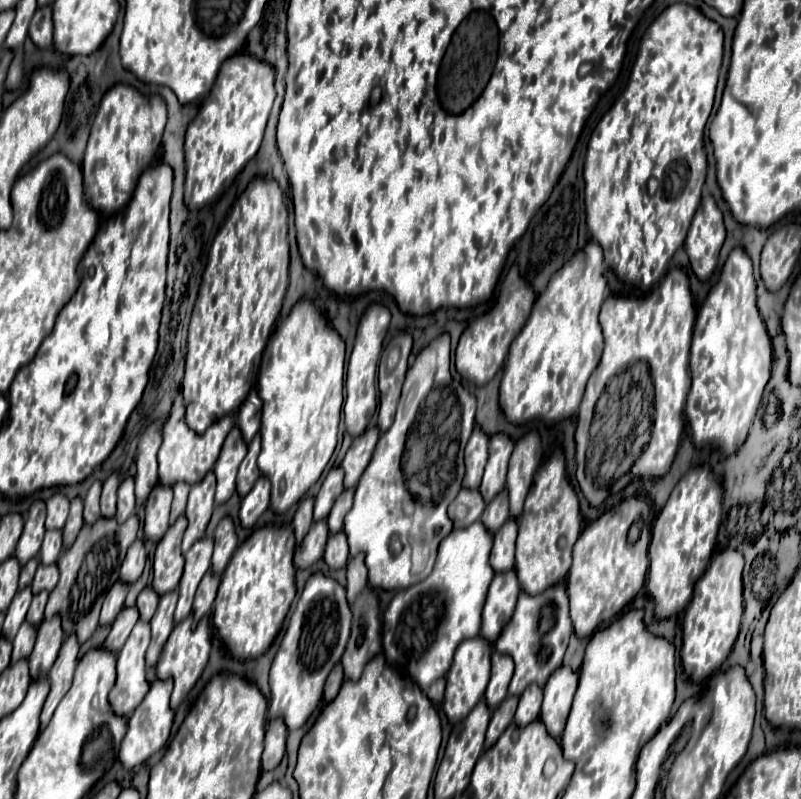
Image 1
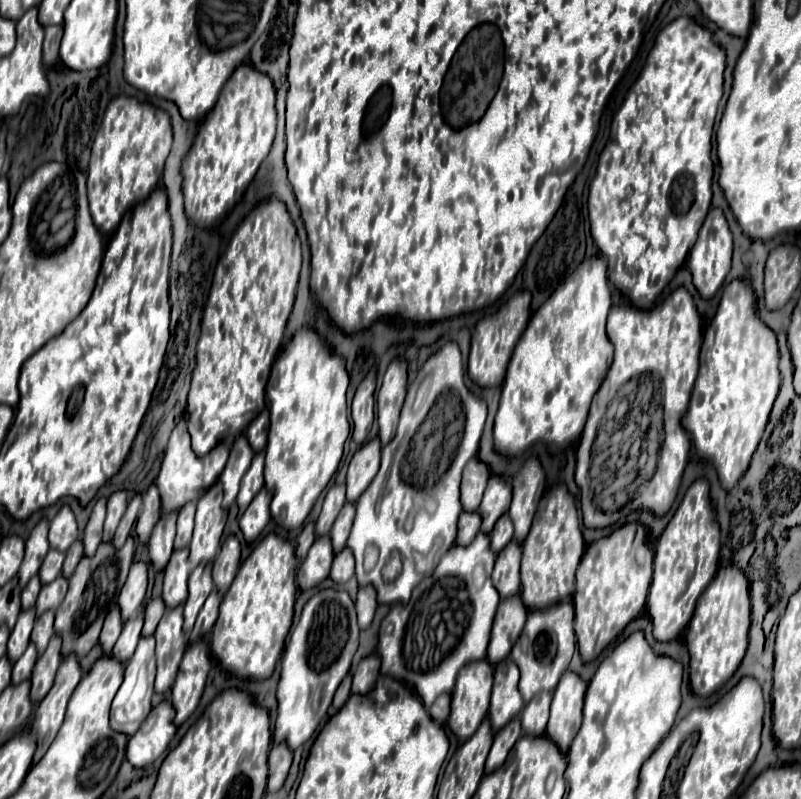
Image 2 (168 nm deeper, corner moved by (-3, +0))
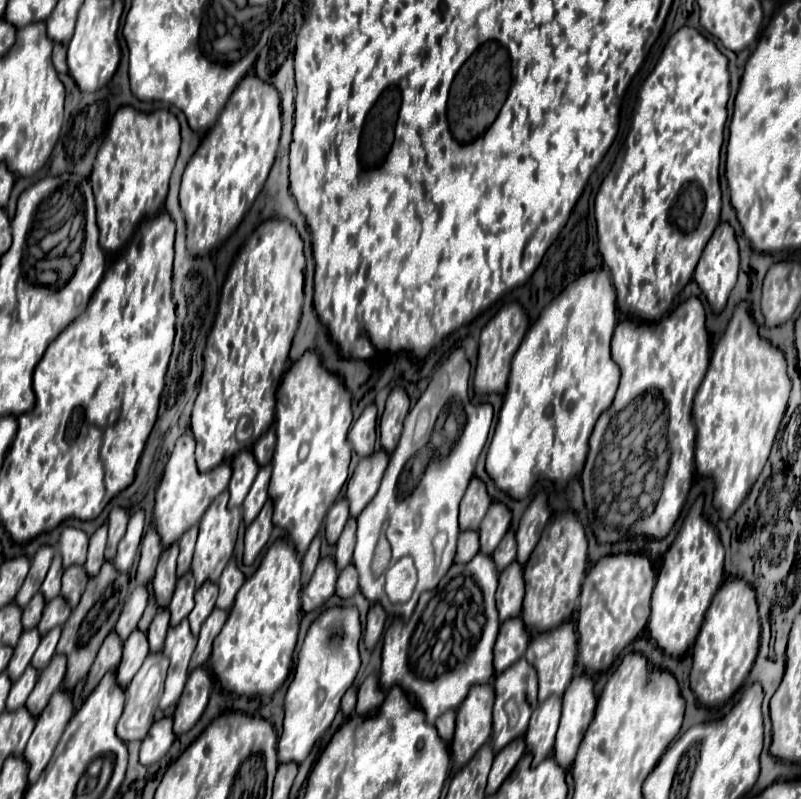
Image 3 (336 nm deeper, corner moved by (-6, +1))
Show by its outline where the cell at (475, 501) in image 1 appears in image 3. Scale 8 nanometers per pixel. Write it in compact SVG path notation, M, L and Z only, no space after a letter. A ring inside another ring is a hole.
M463 530L459 534L455 562L465 564L467 560L471 560L471 556L475 556L475 552L479 552L479 532L477 530Z

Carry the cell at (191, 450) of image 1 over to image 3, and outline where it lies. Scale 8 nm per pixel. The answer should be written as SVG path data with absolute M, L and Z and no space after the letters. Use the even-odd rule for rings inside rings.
M187 430L175 444L175 450L169 458L169 462L165 464L165 472L161 478L161 484L157 488L155 494L155 528L161 536L161 544L173 544L175 540L179 540L179 536L191 528L193 524L199 524L203 512L209 508L211 500L215 496L219 496L231 478L231 466L229 464L219 464L209 472L199 472L195 459L195 440L191 436L191 430Z

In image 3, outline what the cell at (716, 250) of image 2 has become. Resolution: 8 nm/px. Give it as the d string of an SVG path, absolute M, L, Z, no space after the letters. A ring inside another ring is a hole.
M721 222L713 236L709 238L701 258L699 258L699 264L695 268L695 282L699 284L701 292L705 294L709 306L713 312L721 312L725 302L727 302L727 296L729 292L733 290L735 282L737 282L737 272L739 272L739 246L737 246L737 240L735 240L735 232L733 228L729 226L729 222Z

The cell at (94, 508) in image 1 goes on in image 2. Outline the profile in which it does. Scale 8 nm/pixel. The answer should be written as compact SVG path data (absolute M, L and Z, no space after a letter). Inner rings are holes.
M98 499L98 503L94 505L94 511L90 515L90 521L86 525L84 531L84 555L92 557L92 553L96 553L98 545L102 543L102 525L106 519L106 499Z

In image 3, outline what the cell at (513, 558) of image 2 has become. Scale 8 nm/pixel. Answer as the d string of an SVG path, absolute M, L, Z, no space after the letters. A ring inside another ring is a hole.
M513 560L501 574L499 574L499 588L497 588L497 610L499 620L507 620L511 616L519 616L519 608L523 602L523 566Z

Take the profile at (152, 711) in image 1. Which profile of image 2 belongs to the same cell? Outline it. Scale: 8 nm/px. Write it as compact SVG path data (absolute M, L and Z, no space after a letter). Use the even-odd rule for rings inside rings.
M162 701L158 707L152 709L152 713L144 721L144 725L128 741L126 759L134 767L146 767L146 765L154 763L168 749L168 743L176 733L172 719L174 719L172 703Z

